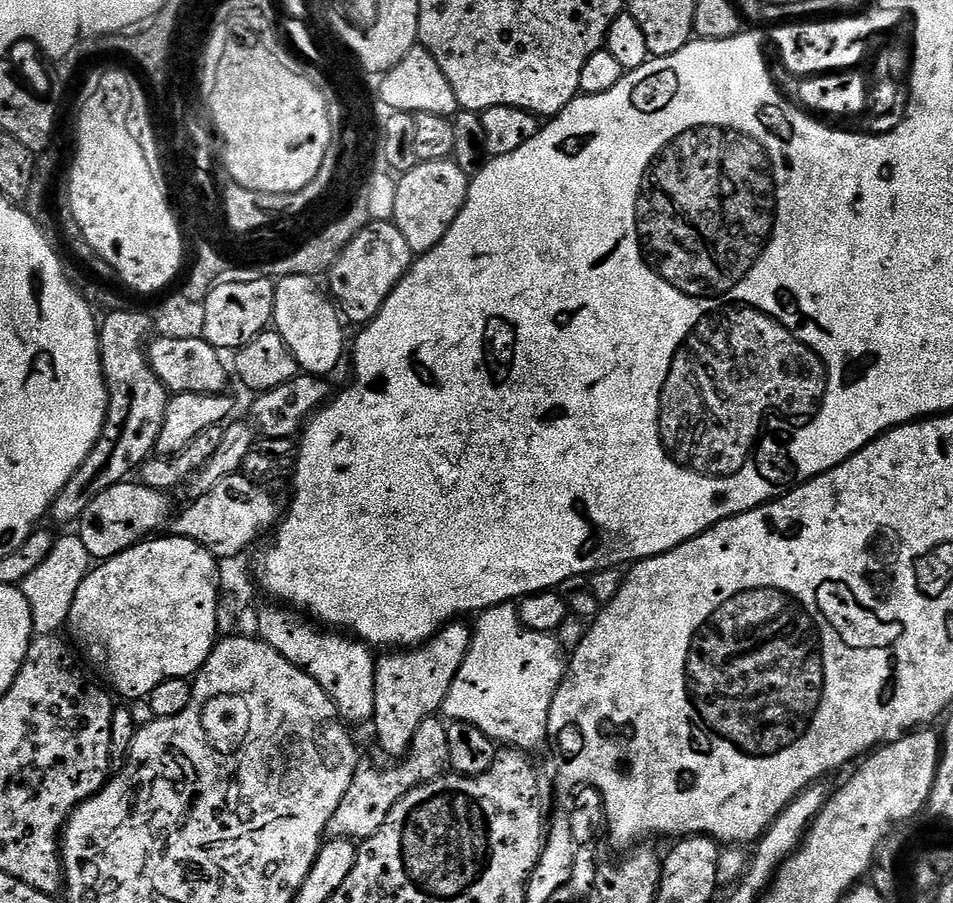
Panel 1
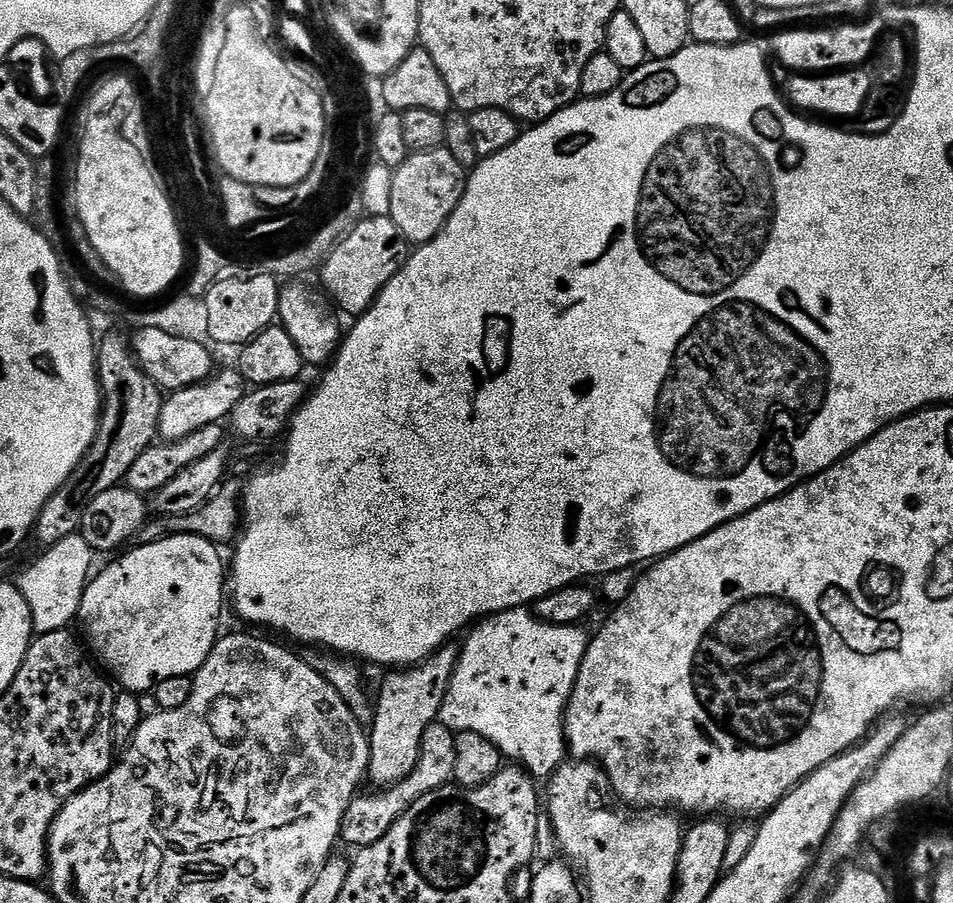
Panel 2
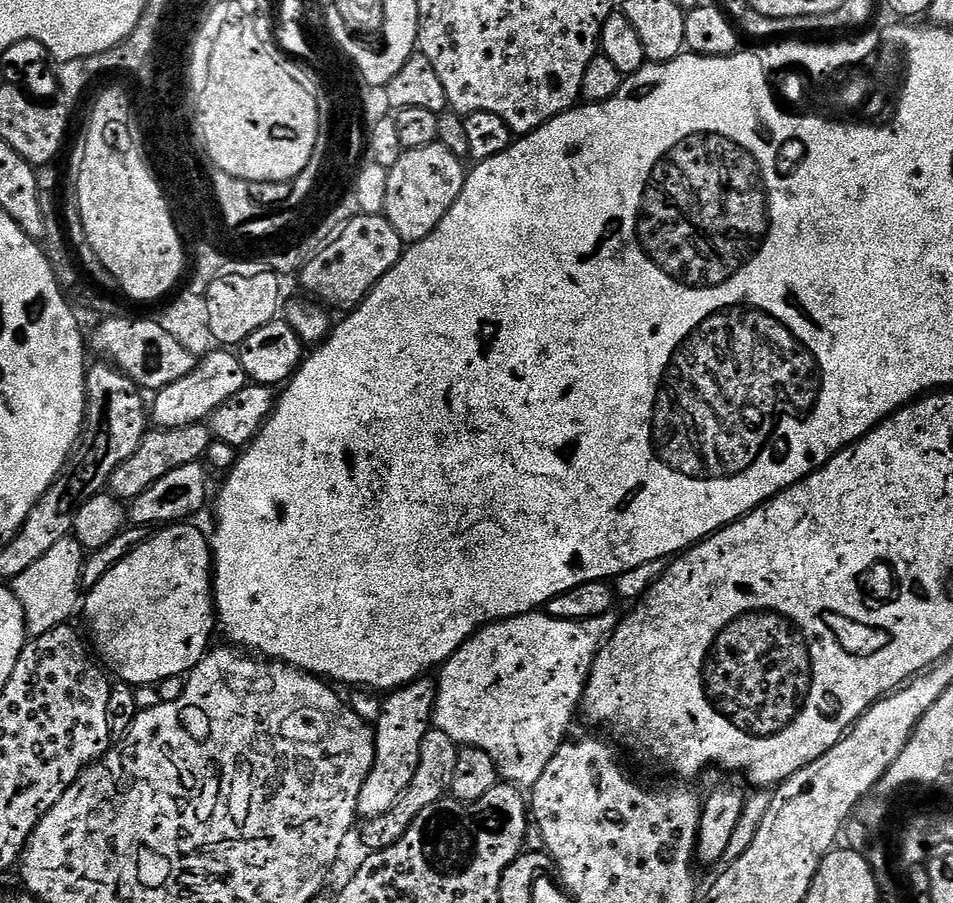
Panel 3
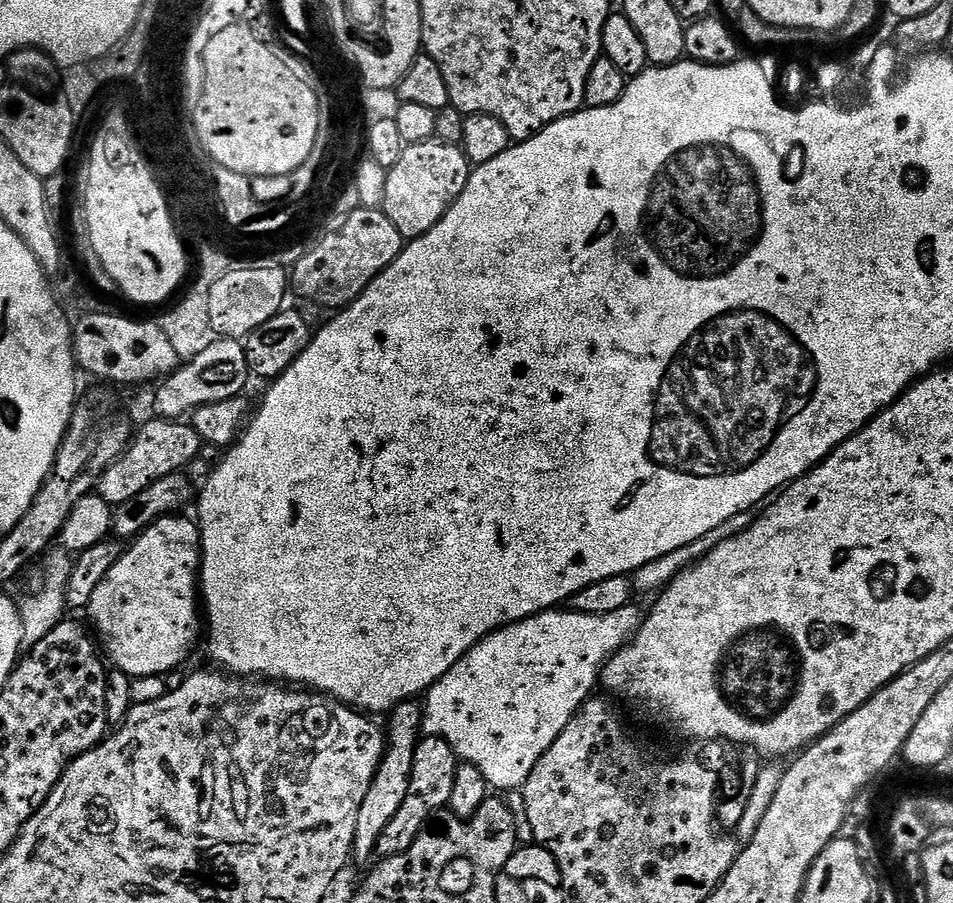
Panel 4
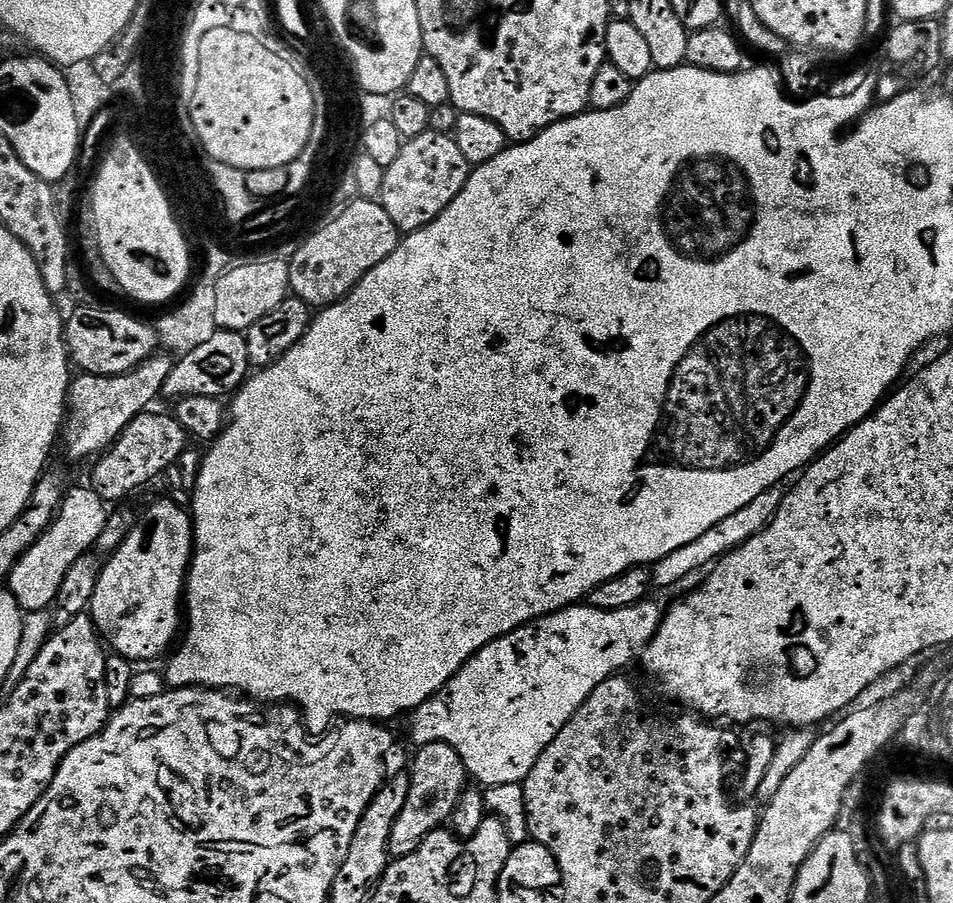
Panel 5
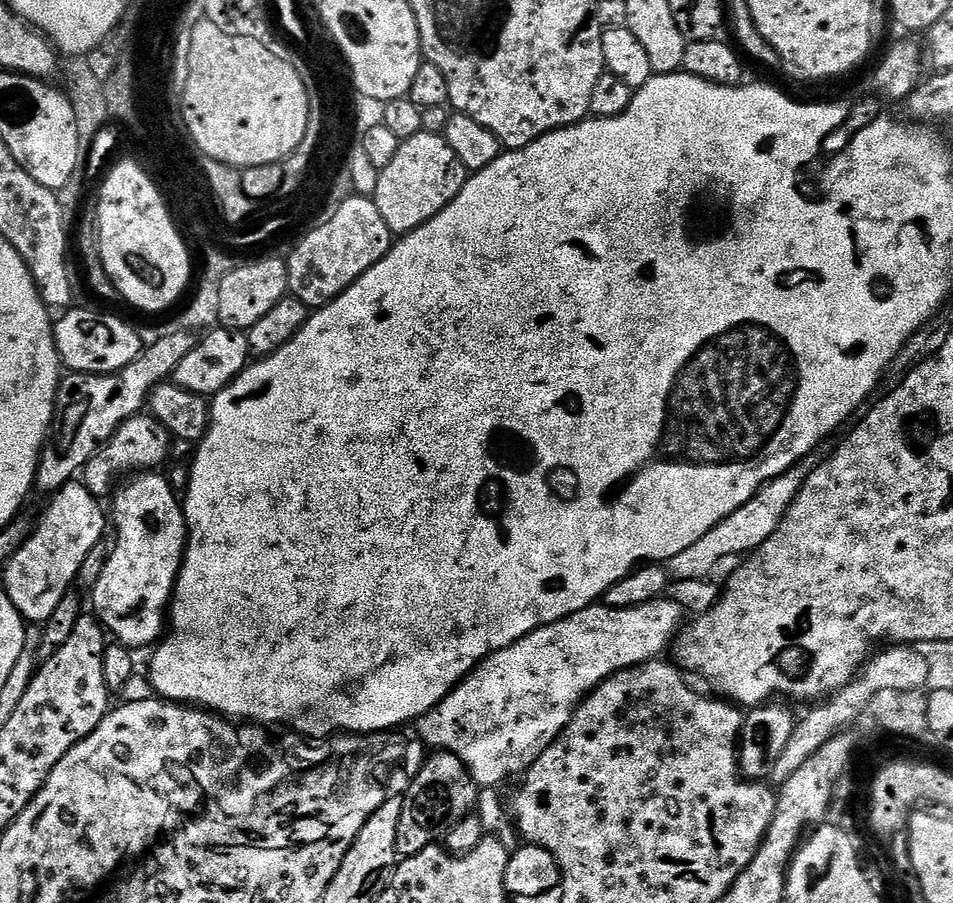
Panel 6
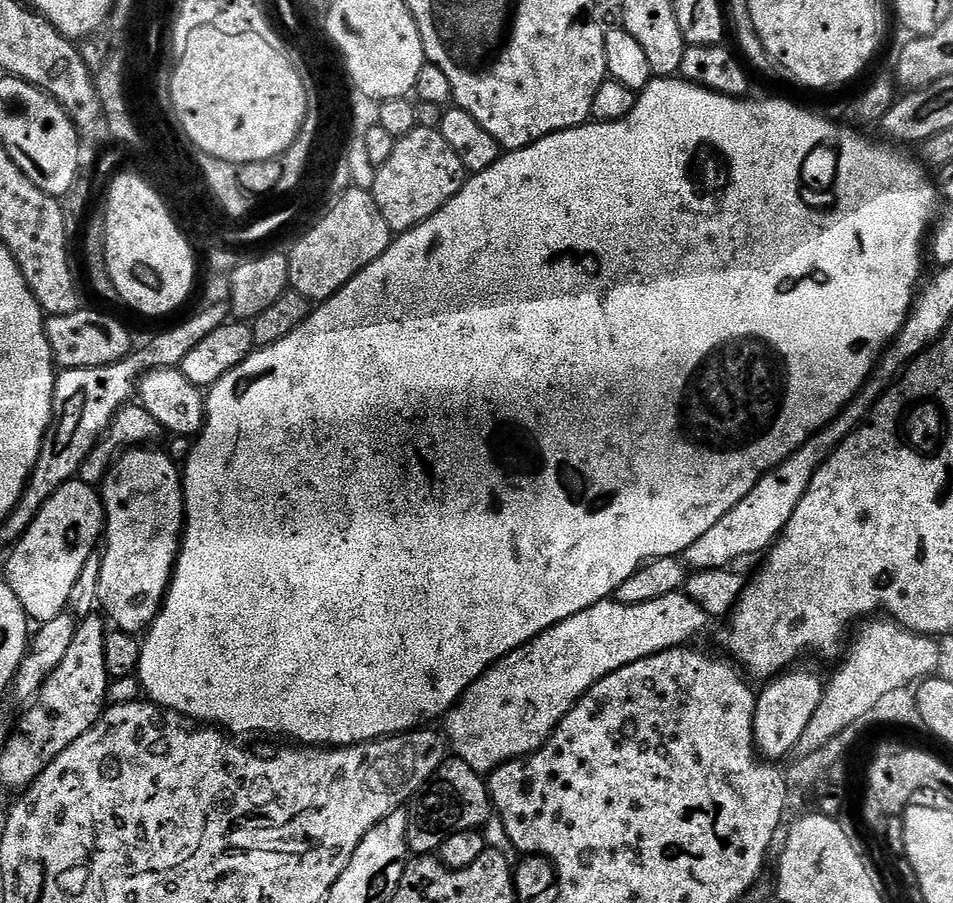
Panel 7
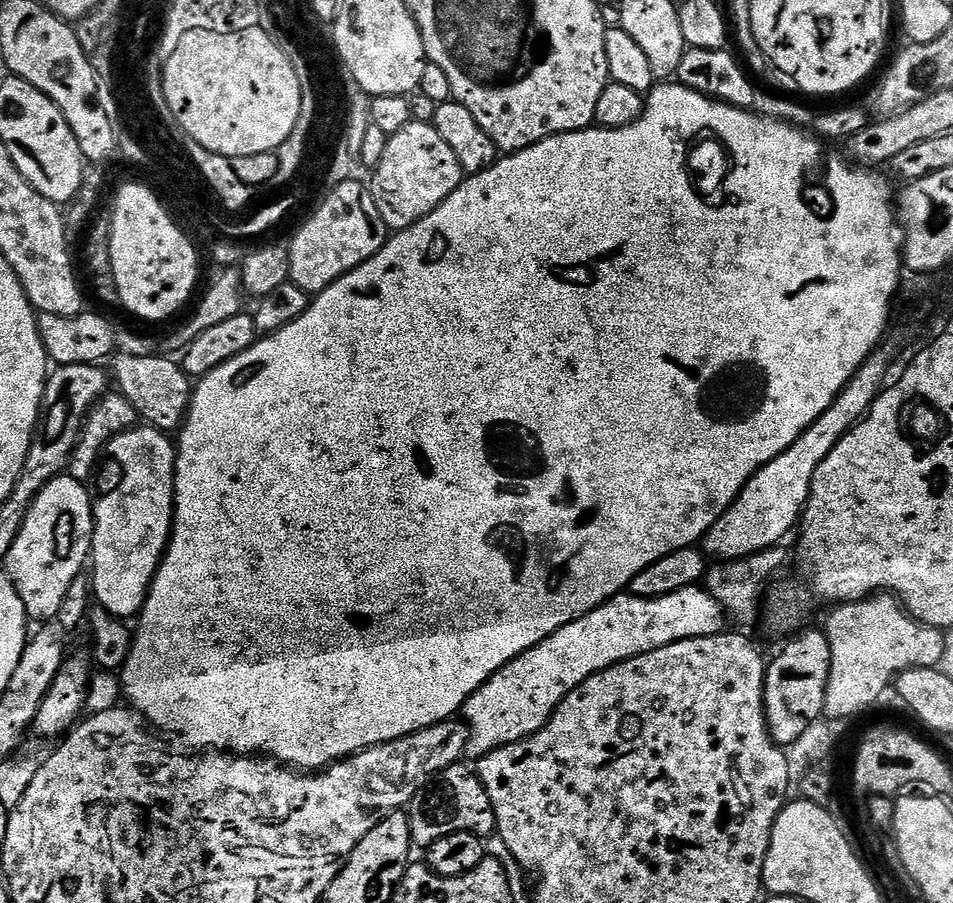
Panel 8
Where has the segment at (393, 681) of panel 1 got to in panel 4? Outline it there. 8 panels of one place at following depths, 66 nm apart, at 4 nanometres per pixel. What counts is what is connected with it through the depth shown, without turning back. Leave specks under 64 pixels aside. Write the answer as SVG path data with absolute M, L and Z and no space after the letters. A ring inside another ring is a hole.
M400 702L393 708L396 709L388 720L388 728L386 724L384 757L380 760L374 780L370 782L366 798L362 798L362 806L358 810L352 839L352 856L355 859L373 859L378 834L386 828L386 822L394 818L398 806L402 806L402 801L406 798L406 790L410 790L410 778L416 765L418 745L422 739L422 708L416 702Z

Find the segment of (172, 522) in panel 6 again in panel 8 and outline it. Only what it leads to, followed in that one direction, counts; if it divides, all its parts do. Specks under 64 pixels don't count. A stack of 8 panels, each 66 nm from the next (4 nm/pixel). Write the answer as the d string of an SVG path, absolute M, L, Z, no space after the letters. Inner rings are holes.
M137 426L119 432L112 441L104 447L104 454L100 458L98 471L94 476L94 499L92 501L92 518L94 520L94 530L92 531L92 555L90 557L90 583L91 595L95 603L105 608L110 615L119 618L139 617L140 609L144 607L148 597L148 587L151 586L156 572L160 569L160 562L164 559L164 551L168 549L168 542L172 539L172 516L176 512L176 449L177 445L172 444L169 437L159 429L151 426Z

